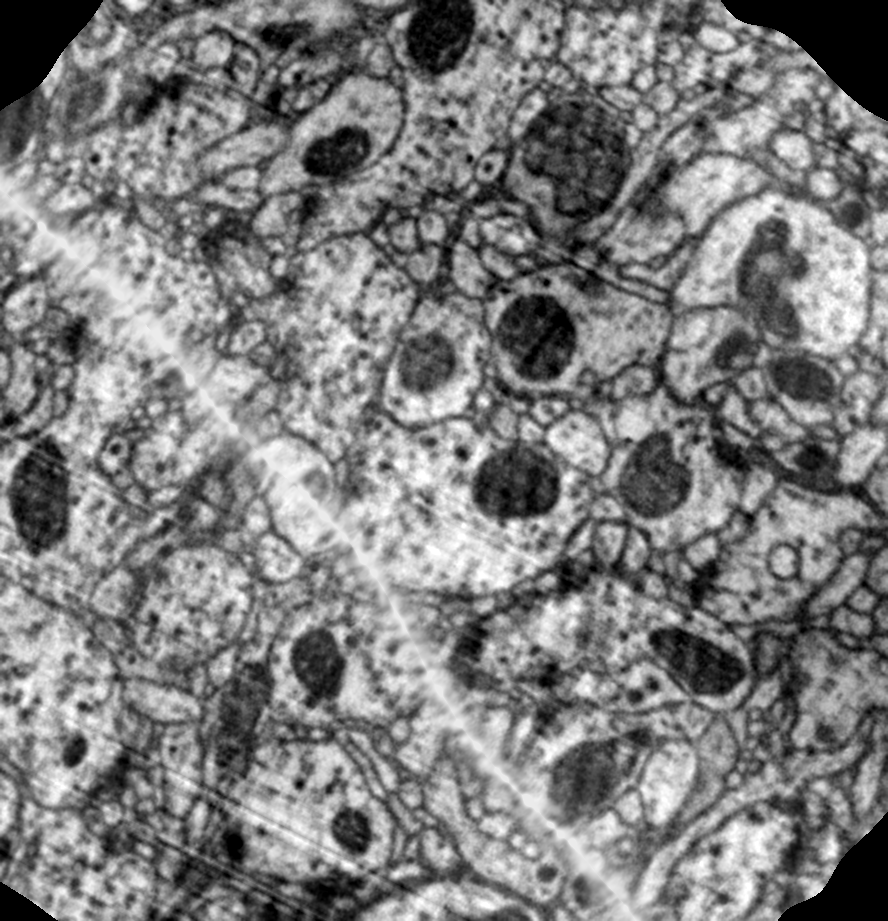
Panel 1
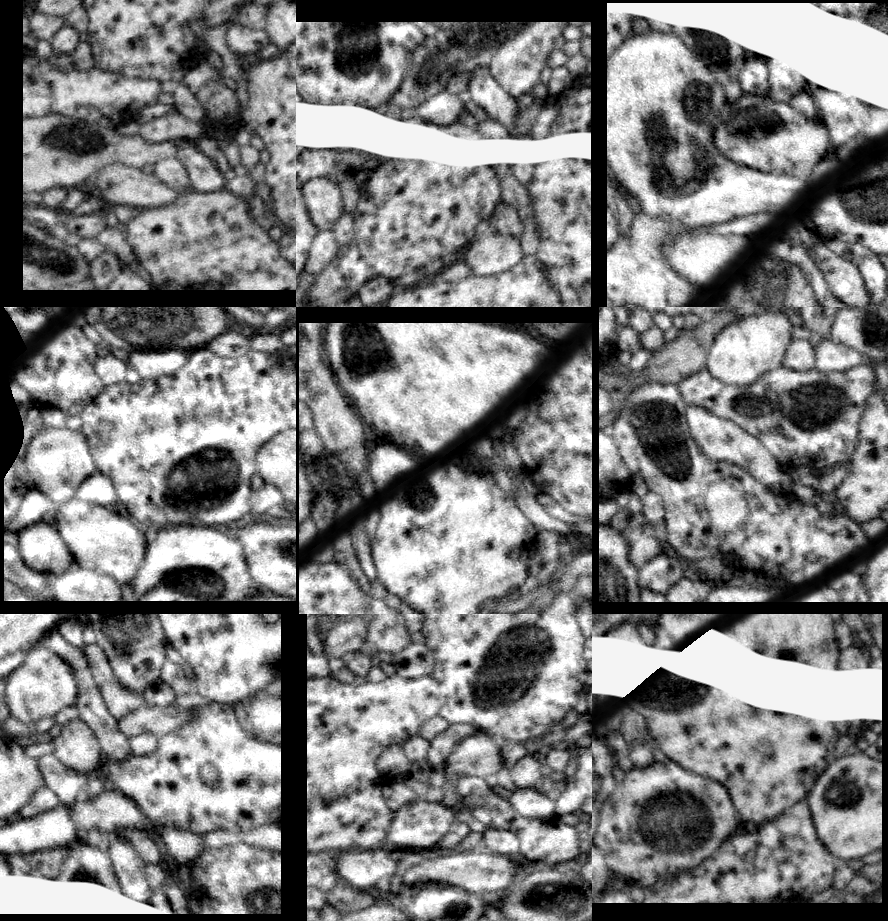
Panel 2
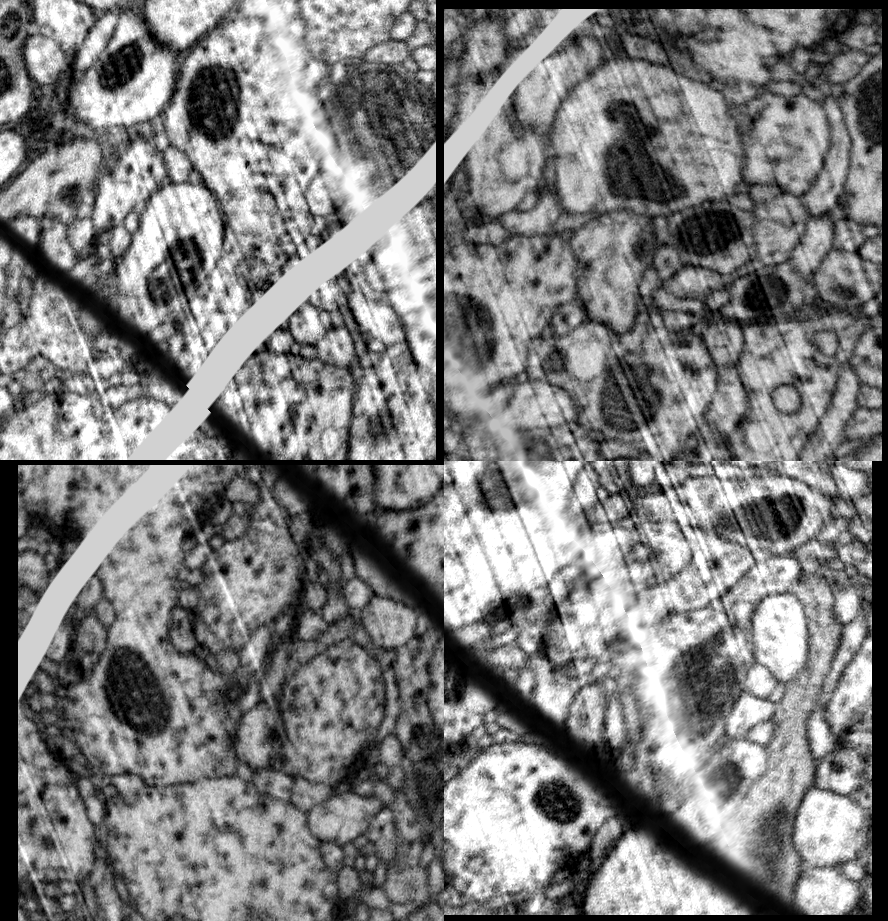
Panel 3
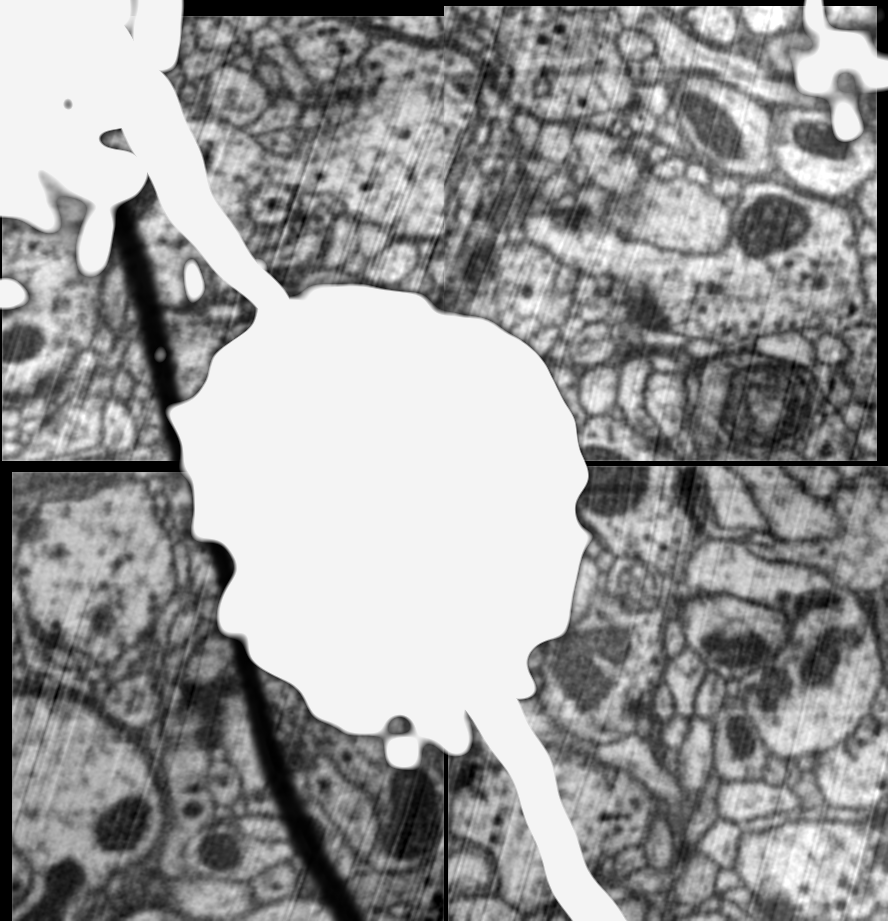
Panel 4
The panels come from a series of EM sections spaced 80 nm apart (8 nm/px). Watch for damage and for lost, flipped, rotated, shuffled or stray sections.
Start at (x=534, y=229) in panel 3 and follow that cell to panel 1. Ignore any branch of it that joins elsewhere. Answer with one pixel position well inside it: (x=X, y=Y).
(x=665, y=277)

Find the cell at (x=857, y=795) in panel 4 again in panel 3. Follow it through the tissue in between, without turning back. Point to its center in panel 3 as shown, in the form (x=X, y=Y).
(x=788, y=137)

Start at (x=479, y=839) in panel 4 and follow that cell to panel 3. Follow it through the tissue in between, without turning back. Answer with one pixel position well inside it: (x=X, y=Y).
(x=777, y=351)

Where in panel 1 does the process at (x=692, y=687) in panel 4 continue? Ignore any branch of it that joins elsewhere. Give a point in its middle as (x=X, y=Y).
(x=734, y=407)

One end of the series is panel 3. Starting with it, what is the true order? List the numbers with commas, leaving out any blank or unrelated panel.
3, 1, 2, 4

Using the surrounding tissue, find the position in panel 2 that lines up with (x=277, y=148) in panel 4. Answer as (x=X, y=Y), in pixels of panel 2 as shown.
(x=424, y=710)

